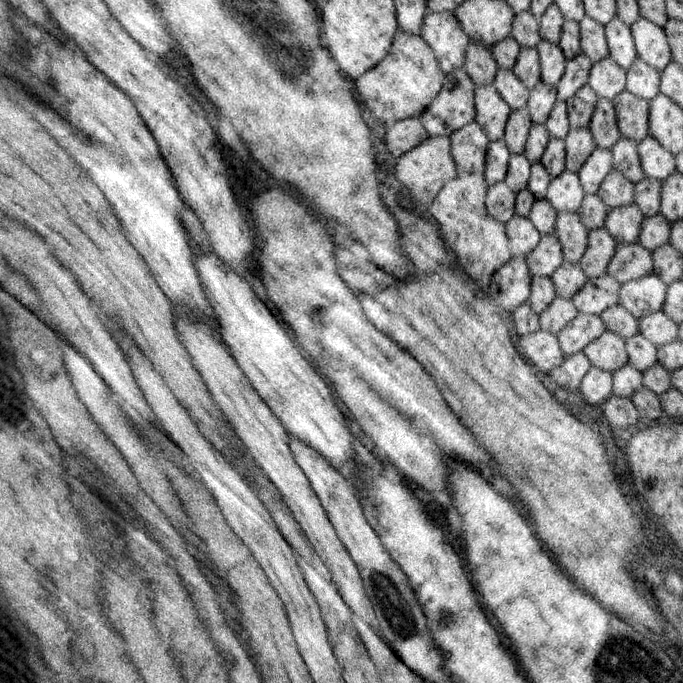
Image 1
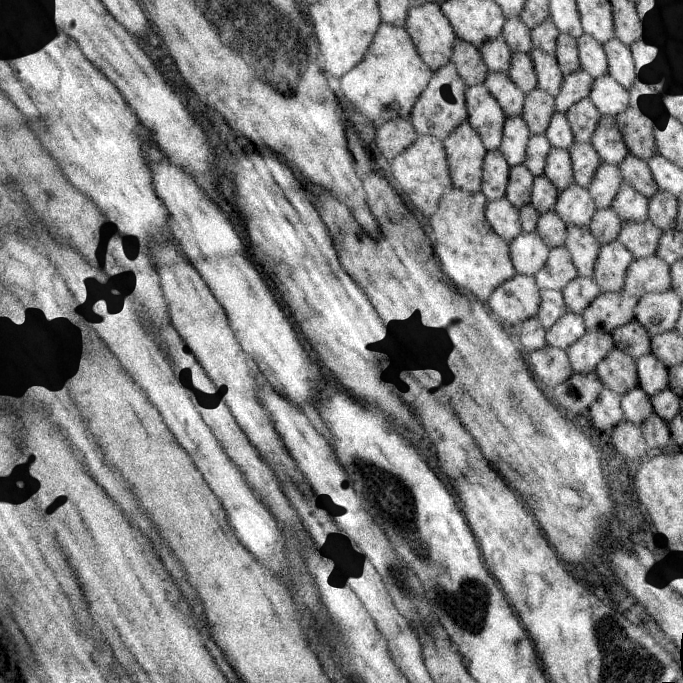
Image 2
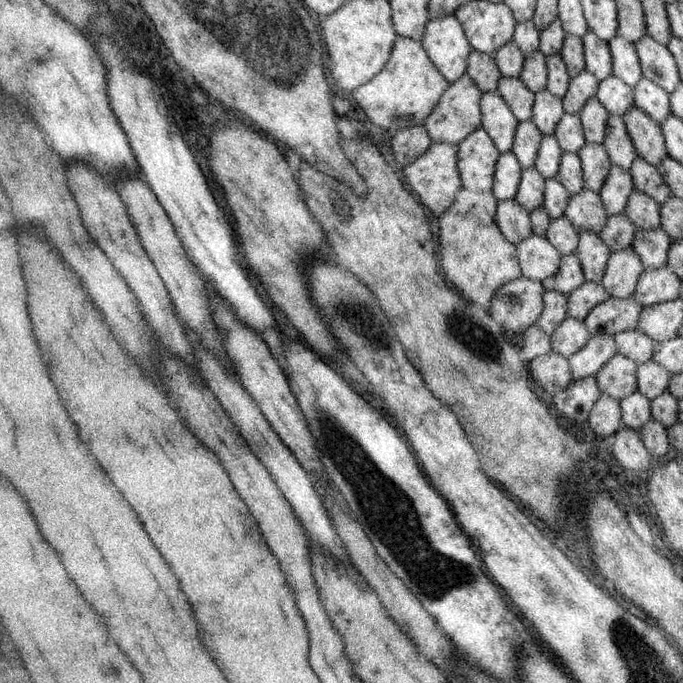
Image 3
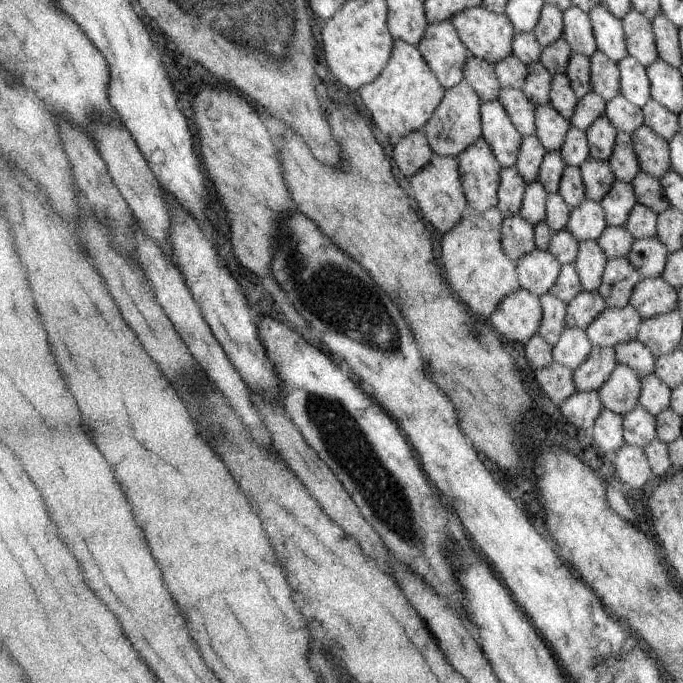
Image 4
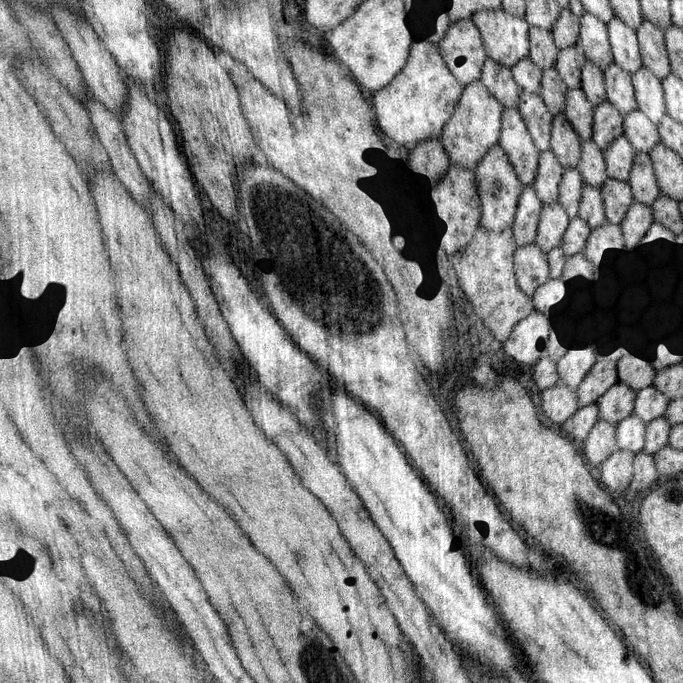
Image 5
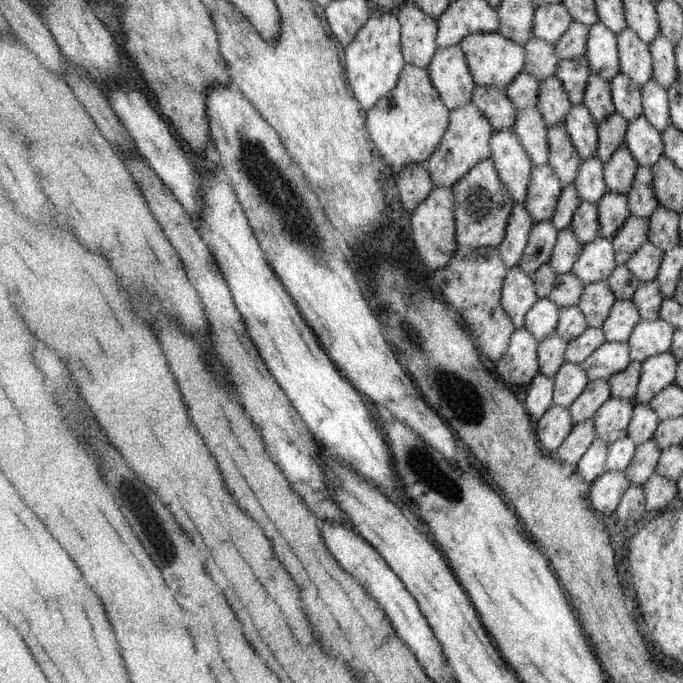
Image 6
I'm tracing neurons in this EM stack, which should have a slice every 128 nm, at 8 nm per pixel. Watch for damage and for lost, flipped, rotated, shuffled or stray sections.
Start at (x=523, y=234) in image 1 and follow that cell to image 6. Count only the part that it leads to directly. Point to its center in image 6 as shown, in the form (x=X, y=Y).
(x=543, y=318)

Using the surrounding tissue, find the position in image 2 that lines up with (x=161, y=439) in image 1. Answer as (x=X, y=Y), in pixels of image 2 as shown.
(x=167, y=453)

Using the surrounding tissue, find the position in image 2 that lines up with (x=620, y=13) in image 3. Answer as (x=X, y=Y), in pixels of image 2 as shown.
(x=623, y=26)

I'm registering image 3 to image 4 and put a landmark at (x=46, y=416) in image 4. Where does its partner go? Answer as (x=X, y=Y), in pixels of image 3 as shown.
(x=43, y=422)

